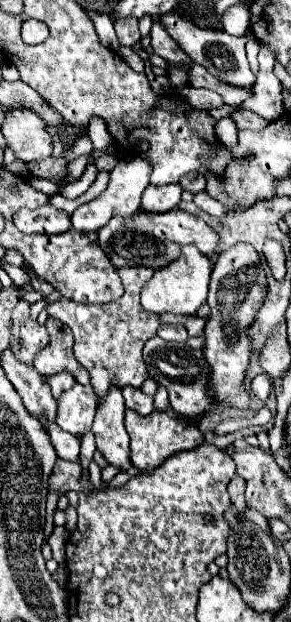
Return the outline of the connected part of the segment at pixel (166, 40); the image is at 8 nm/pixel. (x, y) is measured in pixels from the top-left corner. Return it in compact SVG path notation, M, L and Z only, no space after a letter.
M153 19L153 27L151 27L151 47L153 47L153 51L159 57L163 57L165 61L169 61L171 65L177 65L177 63L185 63L187 67L191 65L189 57L181 51L181 47L165 31L165 27L161 25L159 19Z

